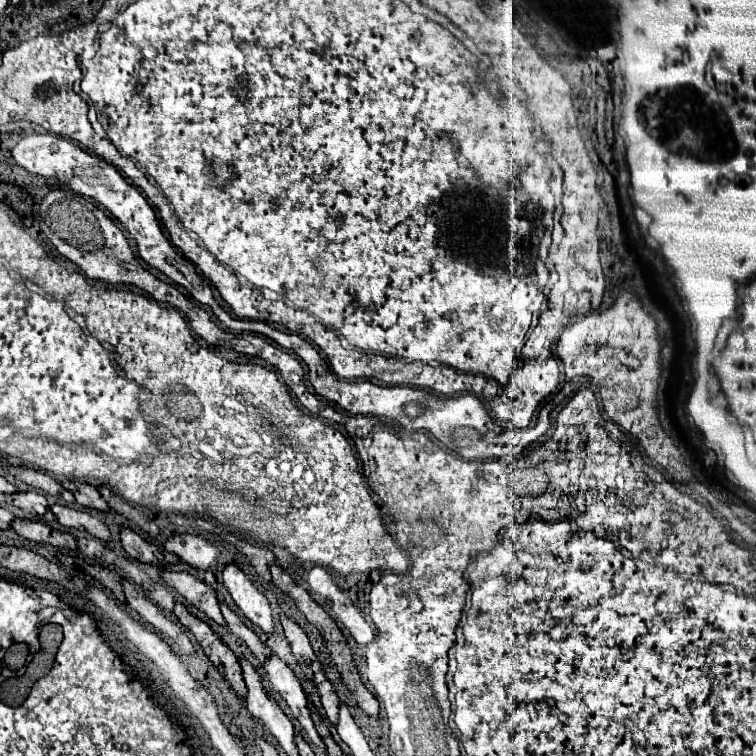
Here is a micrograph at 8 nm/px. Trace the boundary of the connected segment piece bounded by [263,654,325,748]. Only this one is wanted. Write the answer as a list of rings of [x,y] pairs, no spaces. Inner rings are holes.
[[[269,654],[267,660],[263,662],[263,668],[267,670],[271,688],[289,704],[289,708],[293,710],[293,716],[301,722],[301,726],[305,728],[305,732],[309,734],[311,742],[315,742],[319,748],[325,748],[325,744],[321,742],[321,736],[317,734],[309,708],[307,708],[307,698],[305,692],[295,676],[295,672],[289,668],[289,664],[285,664],[283,660],[279,660],[275,654]]]

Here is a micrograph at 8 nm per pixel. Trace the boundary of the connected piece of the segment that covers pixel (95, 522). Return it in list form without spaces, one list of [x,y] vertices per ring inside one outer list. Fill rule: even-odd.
[[[53,504],[51,506],[51,512],[55,514],[55,518],[71,528],[71,530],[83,530],[99,540],[109,540],[109,528],[95,516],[83,512],[83,510],[73,510],[73,508],[67,508],[67,506],[61,506],[61,504]]]

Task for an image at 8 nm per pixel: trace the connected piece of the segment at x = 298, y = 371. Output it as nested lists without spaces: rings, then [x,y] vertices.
[[[279,348],[279,356],[265,356],[261,358],[267,364],[271,364],[273,368],[277,368],[277,372],[281,374],[283,382],[293,390],[293,394],[299,398],[299,402],[309,408],[313,414],[317,414],[317,398],[307,390],[305,386],[305,372],[303,366],[299,364],[299,360],[287,352],[283,352]]]

